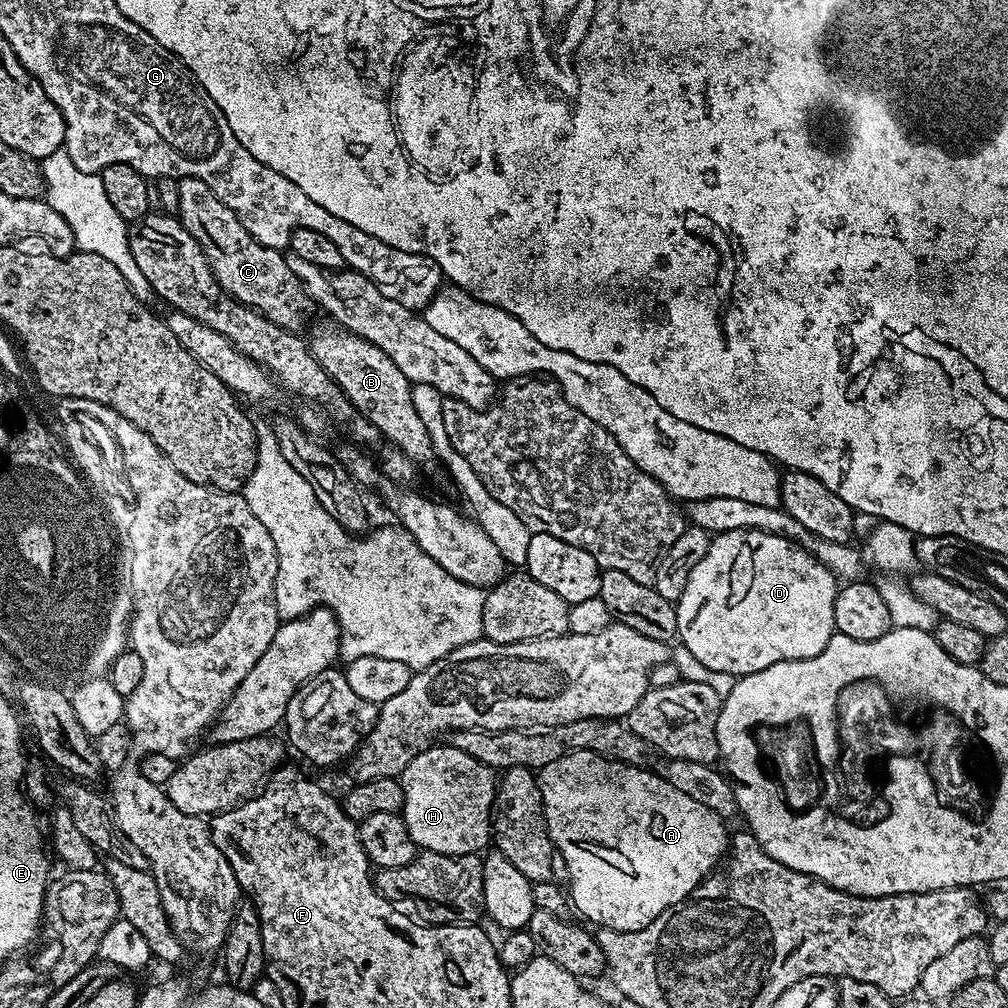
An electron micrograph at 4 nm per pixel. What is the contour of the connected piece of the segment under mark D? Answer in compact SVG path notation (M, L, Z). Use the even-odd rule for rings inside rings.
M743 528L742 530L730 530L729 532L717 532L709 539L706 558L694 566L690 574L690 582L686 582L686 590L682 590L682 598L675 601L676 617L678 618L678 640L683 648L690 650L702 666L710 666L710 670L722 670L726 674L737 678L749 676L758 670L766 670L783 660L805 660L822 654L826 642L835 636L836 630L836 593L838 581L830 570L822 562L815 560L805 548L794 543L793 540L782 538L778 534L770 534L754 528Z

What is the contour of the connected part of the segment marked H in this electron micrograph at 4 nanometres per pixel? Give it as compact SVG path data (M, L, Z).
M433 746L418 753L414 762L410 762L410 766L406 766L406 770L398 777L404 791L402 815L410 830L410 838L414 838L417 849L426 852L441 852L451 856L471 856L483 853L492 840L497 773L490 766L470 758L470 754L462 750L451 746L440 747Z

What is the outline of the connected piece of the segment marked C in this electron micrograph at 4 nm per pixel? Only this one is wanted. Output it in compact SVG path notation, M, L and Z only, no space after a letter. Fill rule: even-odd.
M189 176L180 180L178 186L178 219L186 231L195 238L197 246L204 251L208 265L212 267L214 278L218 278L218 282L232 299L252 308L255 312L262 314L270 322L282 326L288 332L299 333L304 330L300 328L307 326L308 315L312 312L312 304L314 308L314 300L308 297L309 289L294 274L294 270L290 270L287 255L281 249L259 244L246 230L246 226L242 226L236 212L230 210L230 206L226 206L222 202L222 198L218 198L218 194L214 194L214 190L210 190L210 186L206 186L206 182Z

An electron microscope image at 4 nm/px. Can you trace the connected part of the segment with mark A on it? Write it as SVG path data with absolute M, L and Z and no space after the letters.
M570 752L539 769L538 779L544 803L544 821L563 867L564 864L568 867L568 884L572 887L572 890L570 889L571 903L579 913L581 911L588 918L589 925L600 924L601 929L613 928L616 932L633 932L650 926L650 922L654 922L658 914L662 914L670 906L686 899L708 877L709 872L721 863L722 857L727 853L730 832L729 829L724 829L725 821L722 817L714 810L702 806L702 802L694 802L694 798L682 794L682 790L674 790L674 786L670 786L663 775L656 773L655 776L654 773L648 771L644 768L634 768L627 764L613 762L594 752Z

